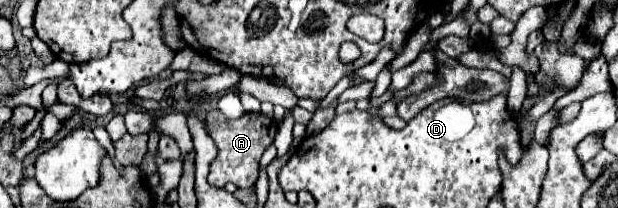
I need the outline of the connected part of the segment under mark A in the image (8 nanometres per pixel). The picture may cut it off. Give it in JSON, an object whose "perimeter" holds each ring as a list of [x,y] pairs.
{"perimeter":[[[210,110],[206,114],[206,132],[220,148],[220,154],[210,168],[208,182],[216,188],[224,188],[224,184],[228,182],[236,184],[238,188],[252,188],[258,178],[260,156],[274,142],[276,130],[278,130],[278,122],[264,114],[244,114],[236,120],[228,120],[218,110]]]}

